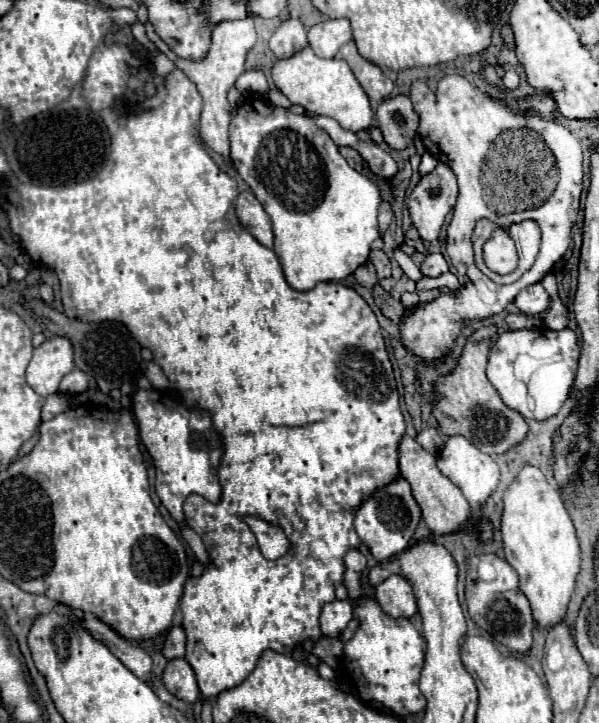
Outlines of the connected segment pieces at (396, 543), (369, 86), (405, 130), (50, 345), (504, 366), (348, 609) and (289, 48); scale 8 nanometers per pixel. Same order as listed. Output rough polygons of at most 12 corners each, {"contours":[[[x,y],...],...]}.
{"contours":[[[404,478],[374,492],[354,518],[378,562],[406,550],[420,506]],[[354,40],[336,56],[350,64],[364,92],[384,100],[394,82],[358,54]],[[408,96],[384,100],[376,118],[386,144],[402,150],[418,134]],[[68,338],[34,348],[26,382],[40,396],[58,392],[74,368]],[[506,330],[488,380],[524,418],[546,420],[568,400],[578,338]],[[348,600],[322,608],[322,634],[338,638],[352,618]],[[284,20],[270,38],[278,60],[308,46],[300,20]]]}

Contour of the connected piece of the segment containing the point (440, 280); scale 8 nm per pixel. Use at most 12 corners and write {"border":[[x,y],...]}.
{"border":[[452,272],[418,282],[420,290],[450,288],[458,290],[458,278]]}

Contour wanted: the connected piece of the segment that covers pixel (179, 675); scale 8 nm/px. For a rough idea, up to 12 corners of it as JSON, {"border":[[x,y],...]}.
{"border":[[184,658],[168,662],[162,682],[188,704],[202,698]]}

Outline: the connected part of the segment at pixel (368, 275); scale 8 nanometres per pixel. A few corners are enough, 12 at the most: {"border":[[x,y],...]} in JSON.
{"border":[[370,260],[353,276],[359,285],[372,288],[378,282]]}

